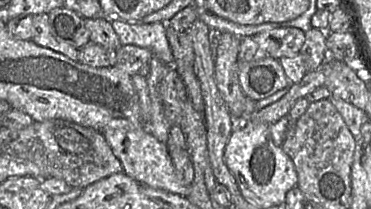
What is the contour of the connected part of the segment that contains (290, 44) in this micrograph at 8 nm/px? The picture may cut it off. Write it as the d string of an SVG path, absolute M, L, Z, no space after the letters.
M287 27L287 28L276 28L268 31L264 31L258 34L255 34L253 36L248 37L254 37L254 40L263 48L266 50L268 57L274 58L274 59L280 59L283 57L294 57L300 53L300 50L304 44L305 41L305 32L298 28L294 27Z

